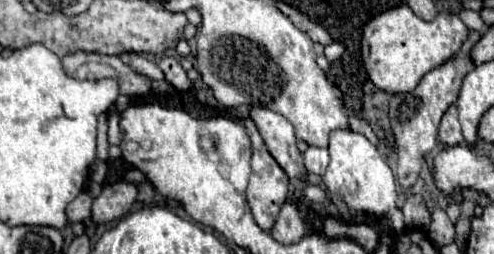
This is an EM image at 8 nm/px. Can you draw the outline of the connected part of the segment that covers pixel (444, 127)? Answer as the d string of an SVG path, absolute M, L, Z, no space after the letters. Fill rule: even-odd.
M450 106L442 118L442 124L440 124L440 134L438 134L440 142L448 144L448 146L456 146L456 144L462 144L464 138L462 138L462 132L460 132L460 122L458 122L458 112L456 112L456 106Z

